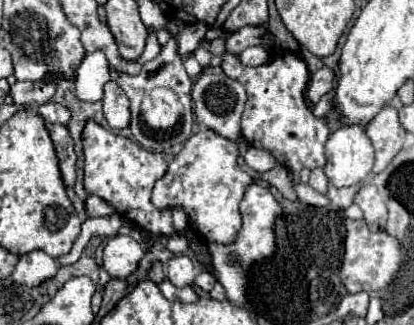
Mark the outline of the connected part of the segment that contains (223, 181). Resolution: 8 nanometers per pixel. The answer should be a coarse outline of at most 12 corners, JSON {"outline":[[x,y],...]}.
{"outline":[[190,136],[152,192],[182,206],[208,240],[230,244],[248,184],[238,146]]}

